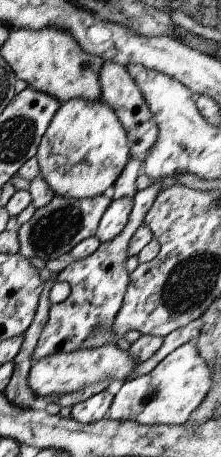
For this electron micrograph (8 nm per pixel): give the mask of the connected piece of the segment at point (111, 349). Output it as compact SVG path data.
M104 344L96 348L81 348L69 353L51 354L31 364L28 372L28 388L35 397L70 394L92 384L106 380L126 380L137 366L132 351L124 351L116 344Z

